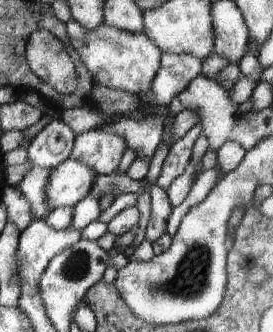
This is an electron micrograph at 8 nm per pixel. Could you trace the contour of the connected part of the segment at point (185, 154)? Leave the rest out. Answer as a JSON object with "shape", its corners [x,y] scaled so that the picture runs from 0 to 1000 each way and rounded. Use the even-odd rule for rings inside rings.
{"shape":[[[733,367],[718,380],[703,380],[681,401],[681,410],[667,410],[659,422],[648,422],[623,446],[615,470],[593,497],[586,530],[579,536],[579,560],[604,578],[615,578],[615,563],[652,536],[674,524],[681,500],[696,494],[703,476],[703,449],[718,416],[740,404],[740,380]]]}

